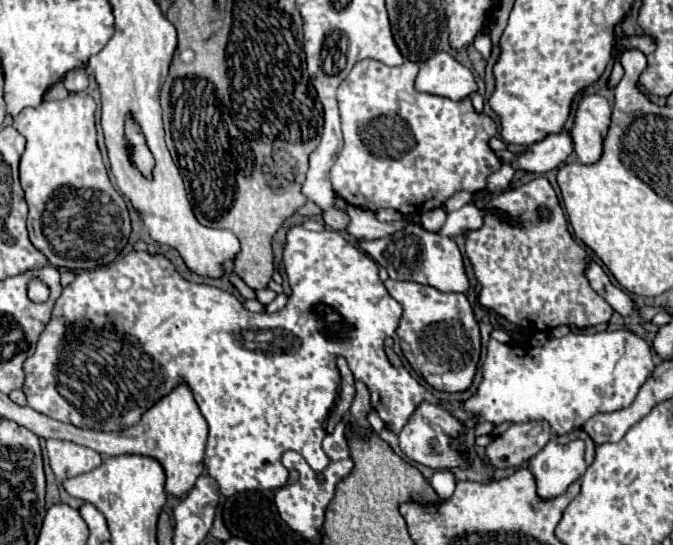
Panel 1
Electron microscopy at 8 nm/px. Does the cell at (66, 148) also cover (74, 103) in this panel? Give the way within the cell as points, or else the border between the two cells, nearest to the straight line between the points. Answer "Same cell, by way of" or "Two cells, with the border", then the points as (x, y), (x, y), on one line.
Same cell, by way of (80, 124)

